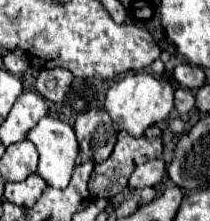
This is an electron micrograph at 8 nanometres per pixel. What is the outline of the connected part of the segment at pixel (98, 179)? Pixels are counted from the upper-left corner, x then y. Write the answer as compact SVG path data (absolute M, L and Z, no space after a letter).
M120 131L112 155L104 163L94 165L94 171L88 181L90 195L96 199L118 195L128 185L128 179L136 167L136 151L138 141L126 131Z

